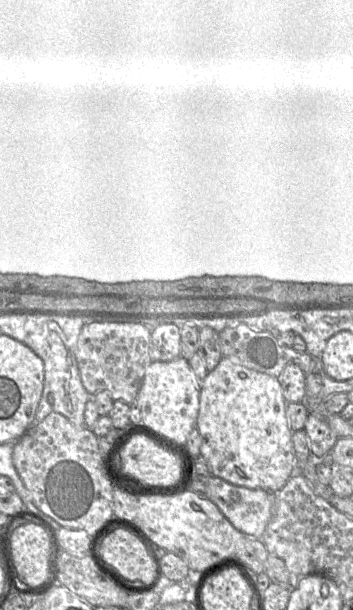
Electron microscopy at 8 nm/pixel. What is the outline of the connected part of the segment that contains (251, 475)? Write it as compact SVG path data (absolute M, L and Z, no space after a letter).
M223 357L200 382L199 412L196 428L202 437L200 456L210 474L234 485L276 493L298 472L292 434L286 415L287 402L277 378L244 367Z

